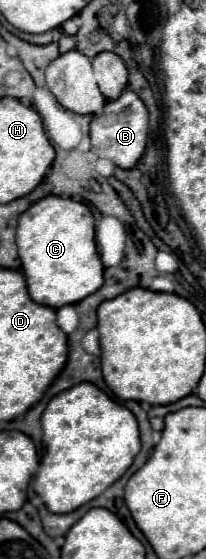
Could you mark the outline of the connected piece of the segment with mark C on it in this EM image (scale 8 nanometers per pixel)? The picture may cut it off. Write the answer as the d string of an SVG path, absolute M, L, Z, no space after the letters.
M46 195L32 203L18 219L18 255L30 297L52 309L74 305L102 287L104 265L94 243L94 217L86 203L70 197Z

